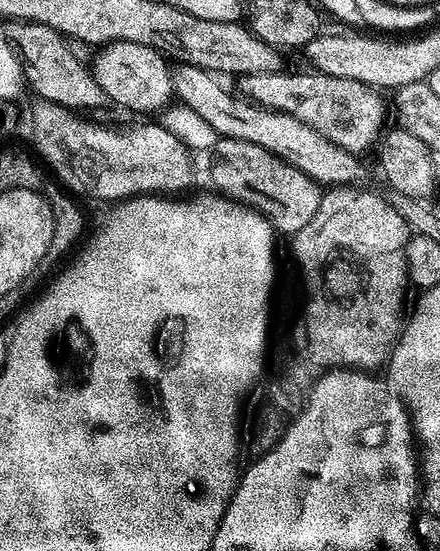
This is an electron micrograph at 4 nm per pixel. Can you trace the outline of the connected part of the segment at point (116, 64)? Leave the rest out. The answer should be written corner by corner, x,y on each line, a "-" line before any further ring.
120,40
98,51
101,53
94,58
93,64
91,63
91,71
112,103
114,100
119,107
126,108
129,112
156,112
157,114
168,109
175,96
170,65
165,65
164,58
157,51
154,46
143,46

